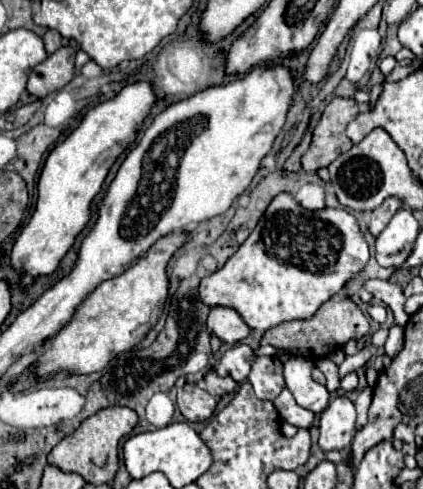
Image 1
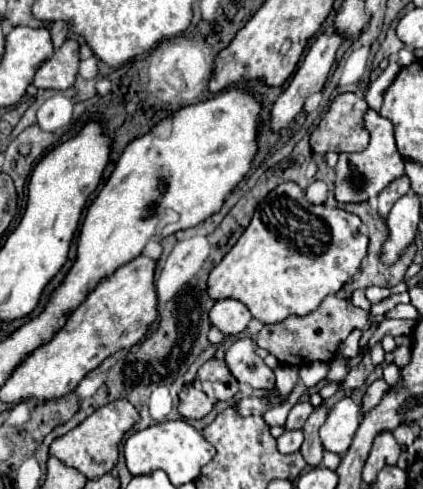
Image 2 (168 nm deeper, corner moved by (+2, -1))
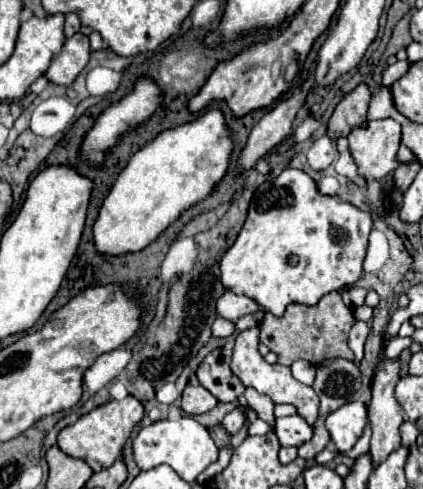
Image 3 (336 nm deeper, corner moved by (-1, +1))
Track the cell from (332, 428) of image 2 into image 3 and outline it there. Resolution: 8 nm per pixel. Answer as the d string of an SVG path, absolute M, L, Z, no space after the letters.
M350 401L326 417L326 429L332 443L340 453L354 447L366 425L366 405L362 401Z

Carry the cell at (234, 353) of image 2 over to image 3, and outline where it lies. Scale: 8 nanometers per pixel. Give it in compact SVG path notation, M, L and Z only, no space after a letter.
M258 327L254 329L246 329L236 337L236 345L234 345L234 353L232 353L232 373L246 385L246 387L254 387L256 391L268 395L274 403L292 403L298 407L298 415L302 415L310 425L314 425L316 417L318 417L318 395L314 393L312 387L298 383L290 369L284 365L270 365L264 361L264 357L258 351Z

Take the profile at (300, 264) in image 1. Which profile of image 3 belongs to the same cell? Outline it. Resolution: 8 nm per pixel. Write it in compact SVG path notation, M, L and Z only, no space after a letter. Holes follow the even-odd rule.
M284 169L276 179L270 179L256 189L254 199L250 203L248 219L240 235L220 261L222 285L236 295L246 295L254 299L262 309L276 317L282 317L290 303L316 305L326 293L350 287L360 279L370 231L370 213L360 211L358 207L342 201L340 197L322 195L316 189L314 179L308 177L304 171ZM290 255L298 257L296 265L290 265Z

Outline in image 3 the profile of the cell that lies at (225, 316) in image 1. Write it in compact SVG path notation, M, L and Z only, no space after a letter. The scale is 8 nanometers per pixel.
M226 291L218 303L216 303L216 311L220 317L236 323L240 317L244 315L250 315L250 313L256 313L260 307L256 305L254 299L250 297L244 297L244 295L236 295L232 291Z

